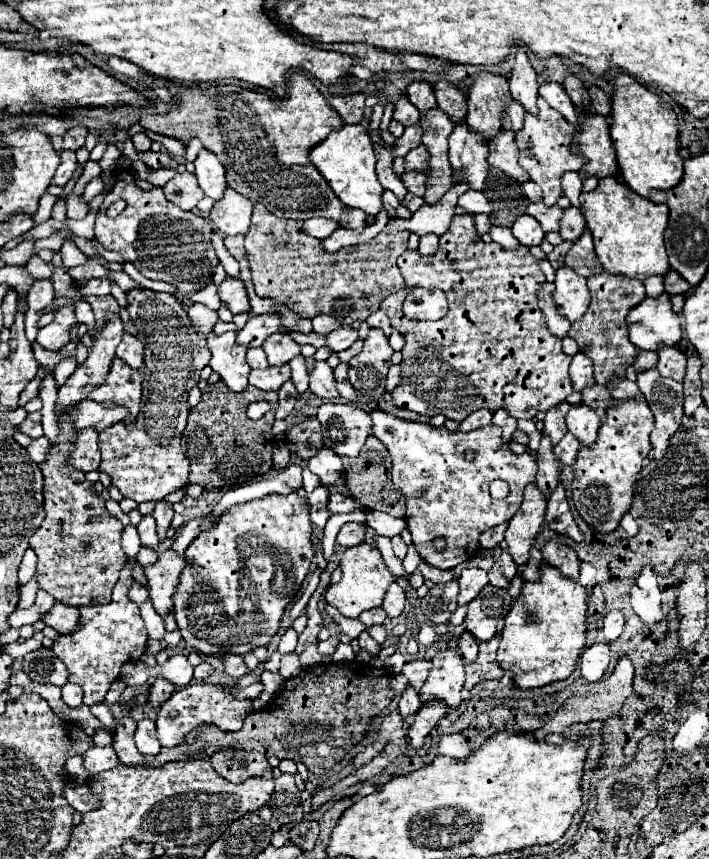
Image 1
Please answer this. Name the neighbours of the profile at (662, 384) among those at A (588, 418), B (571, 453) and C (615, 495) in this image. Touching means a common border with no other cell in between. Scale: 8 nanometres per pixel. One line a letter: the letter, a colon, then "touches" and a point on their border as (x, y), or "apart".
A: apart
B: apart
C: touches (653, 417)

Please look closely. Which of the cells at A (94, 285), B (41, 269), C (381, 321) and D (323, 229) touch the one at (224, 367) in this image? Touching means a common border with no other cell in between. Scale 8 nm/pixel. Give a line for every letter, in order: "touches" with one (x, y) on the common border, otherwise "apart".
A: apart
B: apart
C: apart
D: apart

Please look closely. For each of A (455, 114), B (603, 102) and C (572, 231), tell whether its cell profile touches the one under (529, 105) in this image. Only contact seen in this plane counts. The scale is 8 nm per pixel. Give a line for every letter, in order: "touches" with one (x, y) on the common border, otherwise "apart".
A: apart
B: apart
C: apart

